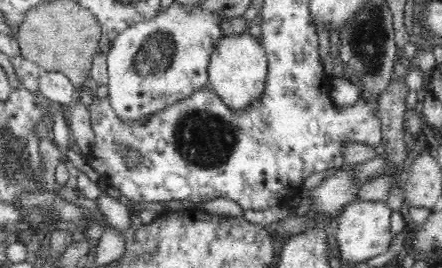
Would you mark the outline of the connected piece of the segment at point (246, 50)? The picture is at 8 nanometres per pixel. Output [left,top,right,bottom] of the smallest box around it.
[208,31,267,110]

